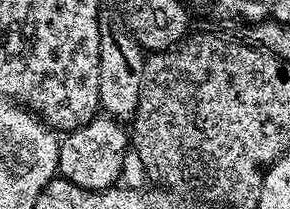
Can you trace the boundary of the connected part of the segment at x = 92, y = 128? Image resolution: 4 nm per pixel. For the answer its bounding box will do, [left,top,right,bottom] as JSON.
[58,117,129,191]

